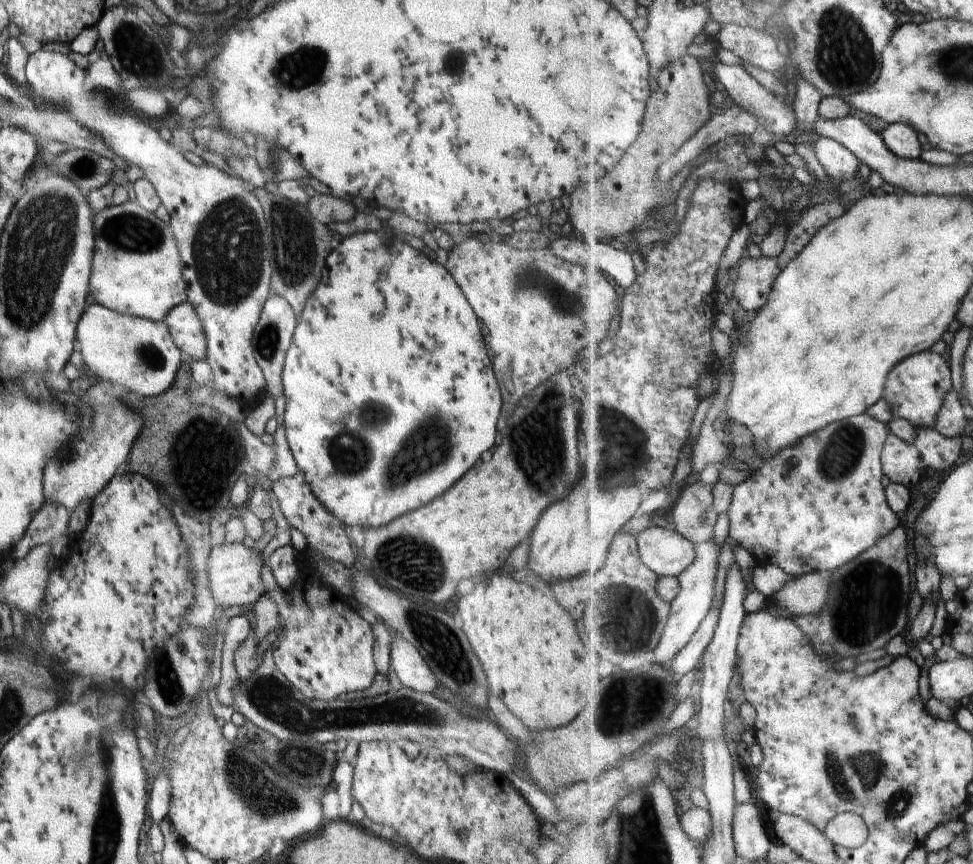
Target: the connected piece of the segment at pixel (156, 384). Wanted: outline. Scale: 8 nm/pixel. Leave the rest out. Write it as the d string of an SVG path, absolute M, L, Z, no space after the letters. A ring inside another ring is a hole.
M96 303L85 308L76 334L78 334L78 342L80 342L80 350L82 350L85 364L100 378L104 378L114 385L126 387L139 397L158 396L173 386L183 359L183 352L176 346L164 321L156 322L125 315Z

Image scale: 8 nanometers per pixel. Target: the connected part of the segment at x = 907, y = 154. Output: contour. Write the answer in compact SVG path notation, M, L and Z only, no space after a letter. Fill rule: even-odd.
M897 122L889 124L882 132L886 144L890 150L897 155L907 159L920 159L922 156L922 143L924 136L913 126L906 123Z

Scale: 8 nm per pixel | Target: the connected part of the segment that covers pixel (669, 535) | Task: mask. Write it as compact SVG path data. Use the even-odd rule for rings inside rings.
M651 525L638 534L643 561L661 577L679 577L696 558L696 549L675 528Z

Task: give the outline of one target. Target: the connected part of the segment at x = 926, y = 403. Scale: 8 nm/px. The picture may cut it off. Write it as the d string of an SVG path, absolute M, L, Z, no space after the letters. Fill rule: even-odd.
M924 351L908 357L896 366L883 398L891 405L892 419L910 419L918 428L932 429L936 427L940 411L953 390L950 362L942 354Z

